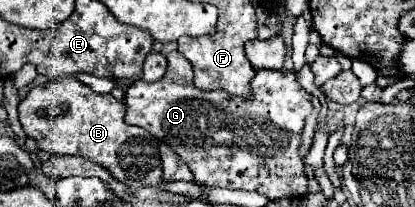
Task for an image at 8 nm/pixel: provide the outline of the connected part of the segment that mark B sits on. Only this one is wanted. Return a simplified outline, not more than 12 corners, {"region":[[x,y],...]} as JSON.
{"region":[[73,76],[35,86],[19,122],[49,154],[161,182],[159,140]]}

